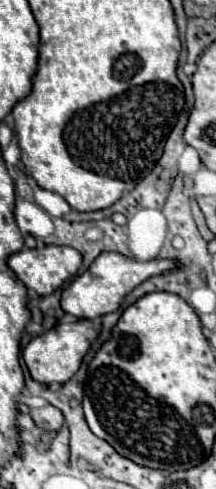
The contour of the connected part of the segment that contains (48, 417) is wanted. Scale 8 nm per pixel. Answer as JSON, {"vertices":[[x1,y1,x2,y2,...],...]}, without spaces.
{"vertices":[[45,406,45,408,31,410,29,415,33,416,37,426,43,428,43,430,59,430,63,426,63,414,55,406]]}

